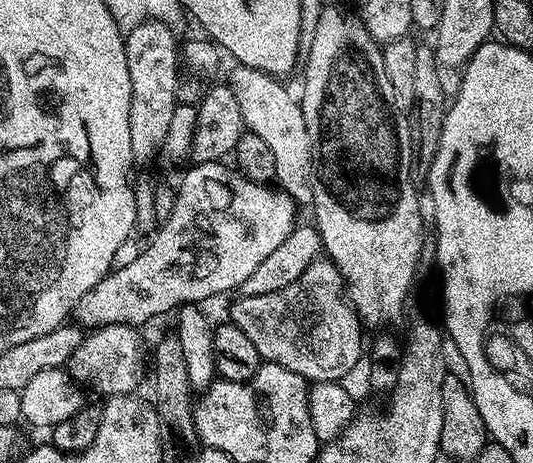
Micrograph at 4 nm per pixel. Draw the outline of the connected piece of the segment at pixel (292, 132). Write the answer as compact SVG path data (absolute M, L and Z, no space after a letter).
M246 65L232 66L227 84L235 99L248 132L266 140L275 156L274 180L281 191L288 194L301 207L313 202L313 172L315 169L315 141L311 139L312 128L306 123L298 98L283 87L272 74L261 72Z

